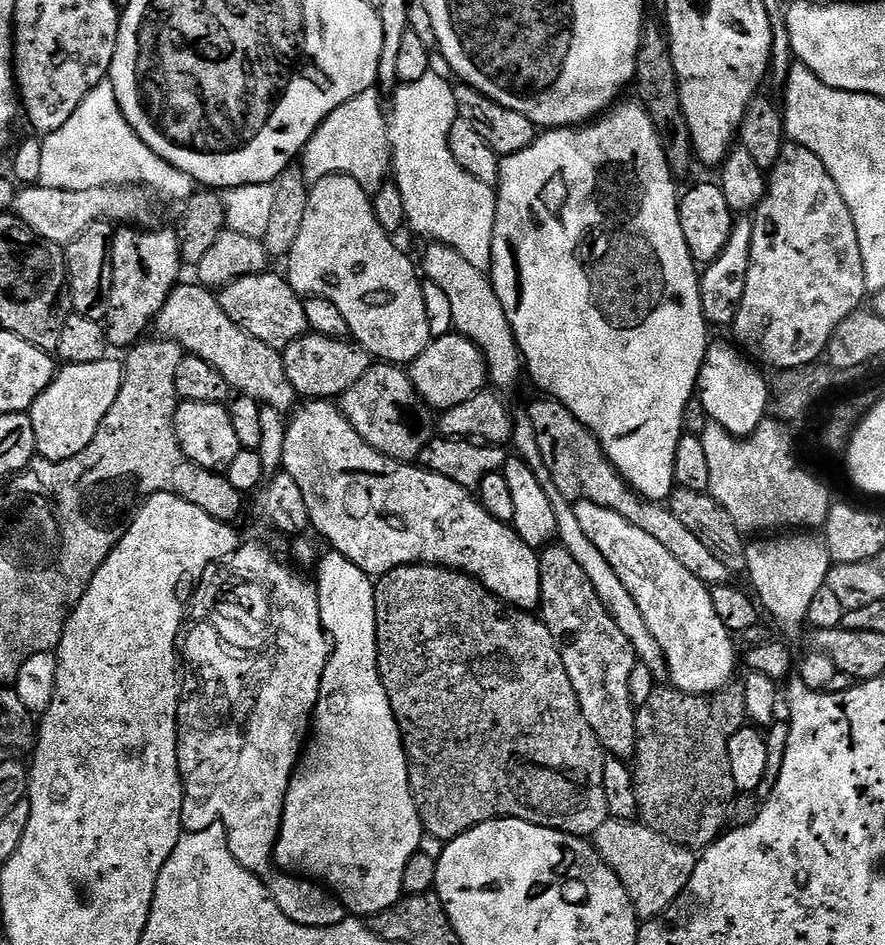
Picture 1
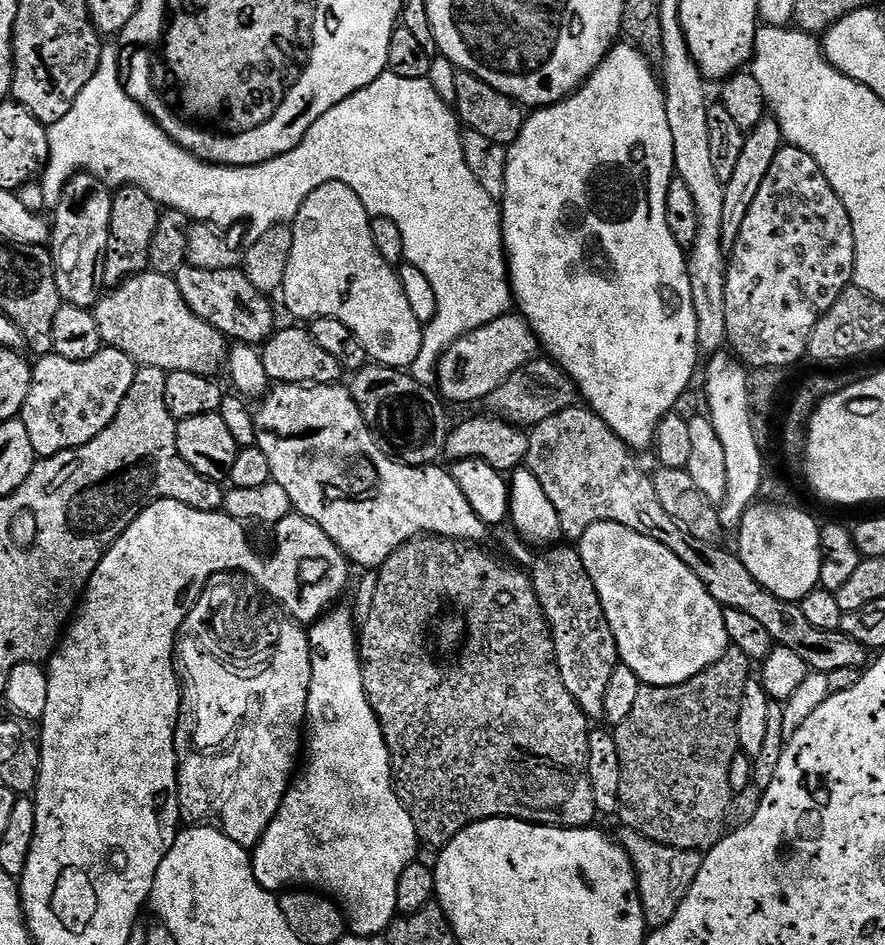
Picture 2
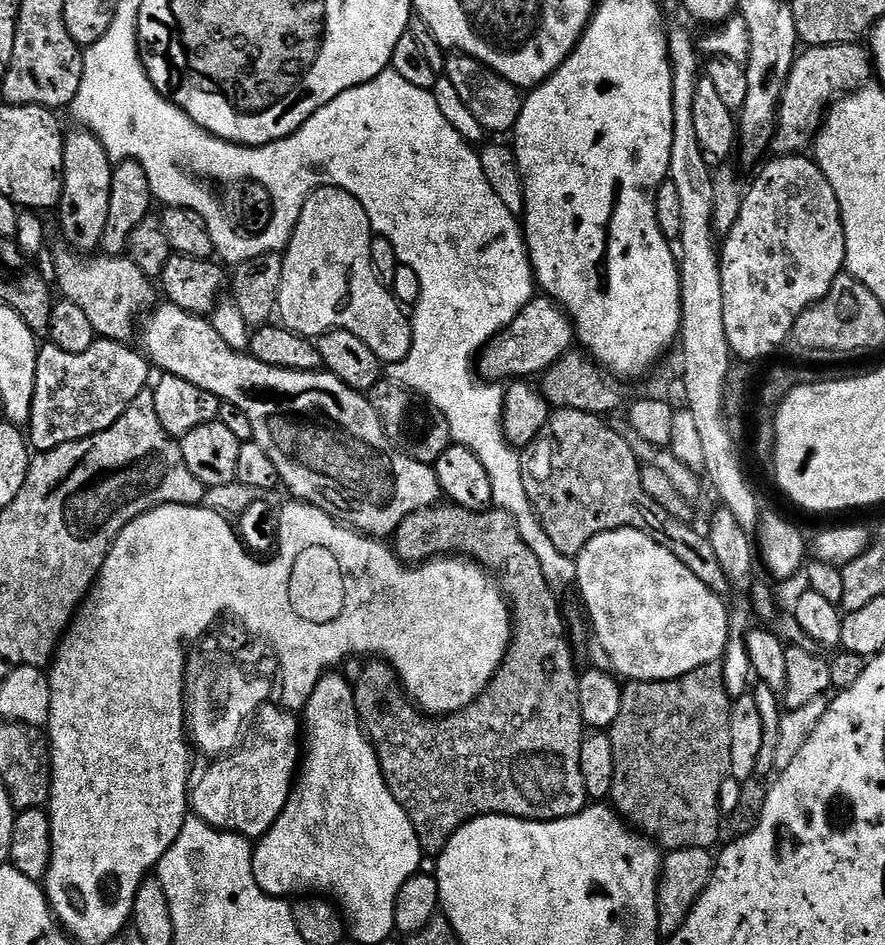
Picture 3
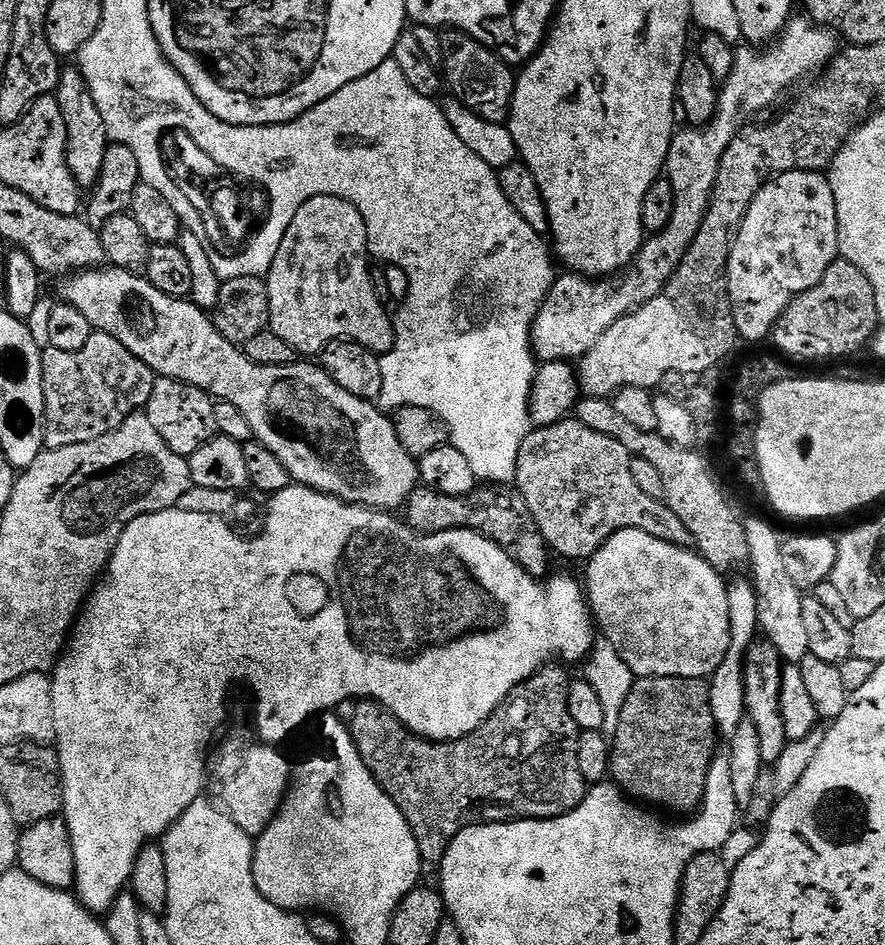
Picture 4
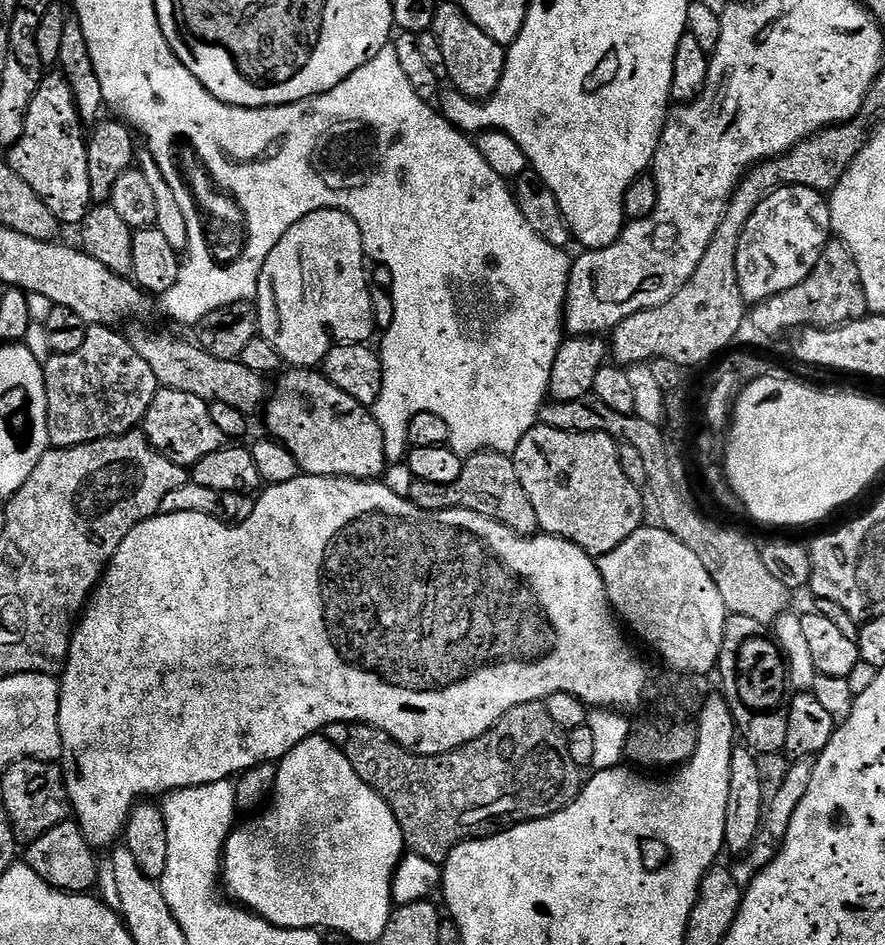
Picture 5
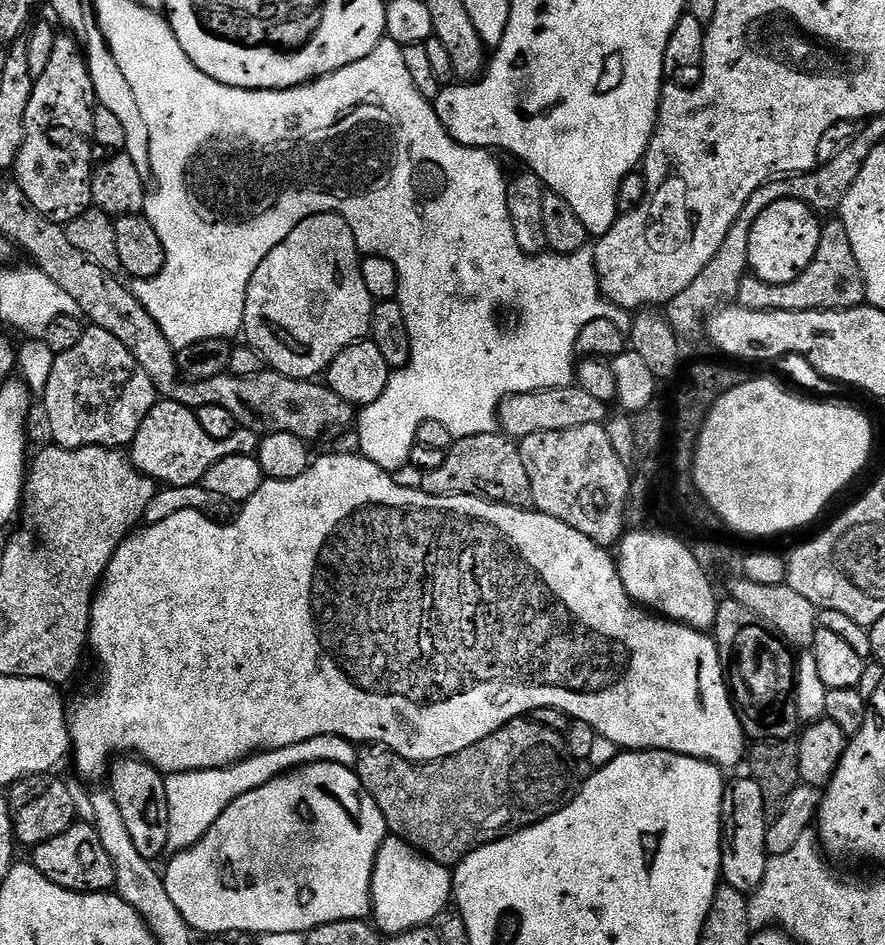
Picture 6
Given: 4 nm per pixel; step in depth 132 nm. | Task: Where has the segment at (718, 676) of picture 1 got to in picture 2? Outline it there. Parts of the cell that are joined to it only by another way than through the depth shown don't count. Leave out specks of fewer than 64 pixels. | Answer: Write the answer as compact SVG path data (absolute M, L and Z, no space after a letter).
M598 522L594 526L590 526L590 530L586 530L586 534L582 534L582 538L578 542L578 551L582 558L582 566L586 566L586 574L590 574L590 582L594 582L594 590L598 590L598 598L602 602L606 622L610 622L610 630L614 630L614 642L618 646L620 663L630 666L630 670L634 670L634 674L638 674L641 685L654 688L678 686L682 682L694 678L694 674L706 670L714 662L718 662L718 658L722 658L724 651L730 647L724 621L725 609L721 608L716 599L706 590L704 583L694 574L694 570L690 570L690 566L686 566L686 562L682 562L682 558L678 558L678 554L666 550L666 546L662 546L662 542L654 542L654 538L646 538L621 524Z

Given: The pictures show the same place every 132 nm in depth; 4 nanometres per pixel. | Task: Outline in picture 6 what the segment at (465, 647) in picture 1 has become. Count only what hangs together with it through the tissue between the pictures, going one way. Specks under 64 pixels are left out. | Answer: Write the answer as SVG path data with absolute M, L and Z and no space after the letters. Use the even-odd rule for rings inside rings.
M478 434L456 440L444 453L438 470L430 470L419 477L420 491L431 496L480 496L493 504L505 504L515 508L532 508L530 477L522 462L520 445L517 441L501 434ZM521 718L502 725L498 730L494 730L494 734L482 738L482 742L474 742L474 746L466 746L466 750L458 750L458 754L450 754L441 760L417 762L402 758L398 753L391 752L383 746L368 746L357 755L354 771L357 778L362 782L362 786L370 794L370 798L374 798L378 810L382 810L382 818L386 822L391 835L406 841L410 847L416 848L424 855L429 856L434 862L445 866L455 866L465 856L470 855L475 848L480 848L483 844L492 844L495 840L502 839L503 836L511 836L513 832L519 832L521 828L529 828L531 824L542 822L567 806L578 791L578 779L576 780L576 772L572 767L574 767L574 761L572 755L568 752L568 747L561 733L537 724L535 719Z

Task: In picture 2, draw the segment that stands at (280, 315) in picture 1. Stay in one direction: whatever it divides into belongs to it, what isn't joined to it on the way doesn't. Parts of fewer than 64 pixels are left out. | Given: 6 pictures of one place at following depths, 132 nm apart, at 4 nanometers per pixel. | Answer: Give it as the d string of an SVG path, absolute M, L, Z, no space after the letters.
M185 263L184 267L175 272L174 279L190 310L218 329L229 341L260 346L277 327L276 312L268 301L271 299L258 291L240 268L202 270Z

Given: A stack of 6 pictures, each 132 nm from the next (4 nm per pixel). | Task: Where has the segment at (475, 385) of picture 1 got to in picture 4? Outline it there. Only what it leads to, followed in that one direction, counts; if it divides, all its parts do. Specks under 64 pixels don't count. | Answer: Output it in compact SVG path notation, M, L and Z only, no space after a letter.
M804 14L793 15L783 32L775 42L764 47L743 46L735 49L733 70L719 85L716 107L707 124L703 126L684 126L672 138L666 161L666 178L672 183L674 190L674 210L670 222L660 232L649 235L640 246L640 253L634 257L627 268L615 273L611 278L596 279L579 274L557 275L552 282L552 289L542 302L538 314L532 323L532 354L537 361L549 364L555 360L579 361L581 356L618 322L618 318L628 316L635 308L641 308L650 298L654 298L666 286L666 282L678 270L690 242L694 242L694 234L698 234L698 226L702 226L702 218L708 209L708 203L714 190L714 182L718 178L718 166L722 162L722 154L726 146L730 146L740 129L753 123L767 108L772 108L784 96L787 88L795 89L803 76L811 77L812 71L823 69L838 51L837 33L825 28Z

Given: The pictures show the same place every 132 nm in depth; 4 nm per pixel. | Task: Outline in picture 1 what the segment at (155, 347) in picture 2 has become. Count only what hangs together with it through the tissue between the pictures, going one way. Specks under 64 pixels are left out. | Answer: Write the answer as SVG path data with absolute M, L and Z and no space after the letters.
M183 284L172 289L154 321L154 328L164 335L161 337L175 342L185 353L193 352L197 361L218 369L229 389L253 396L261 405L279 412L291 413L298 397L294 386L290 386L290 378L286 378L283 355L273 345L254 338L247 330L237 326L231 316L224 313L213 293L211 296L196 284Z

